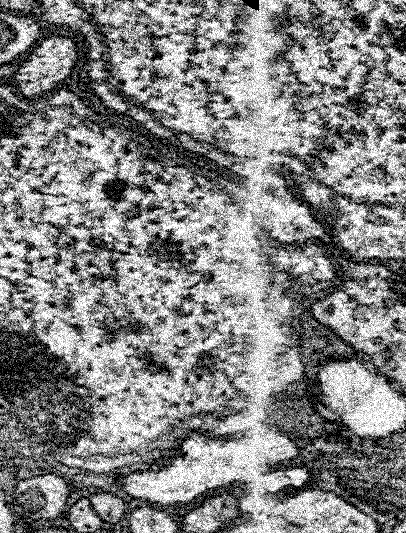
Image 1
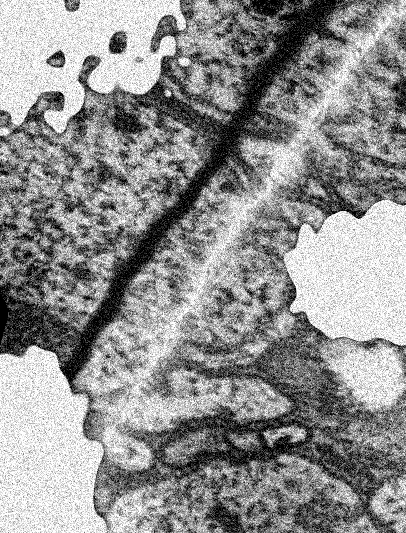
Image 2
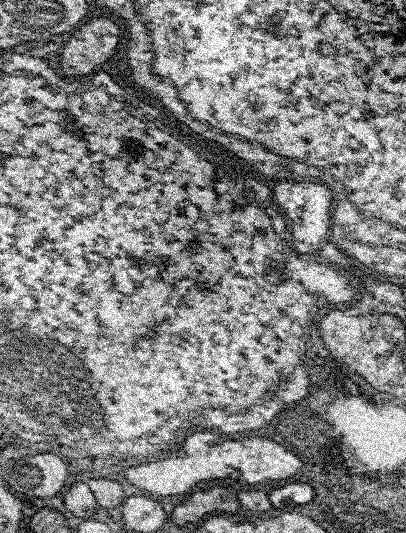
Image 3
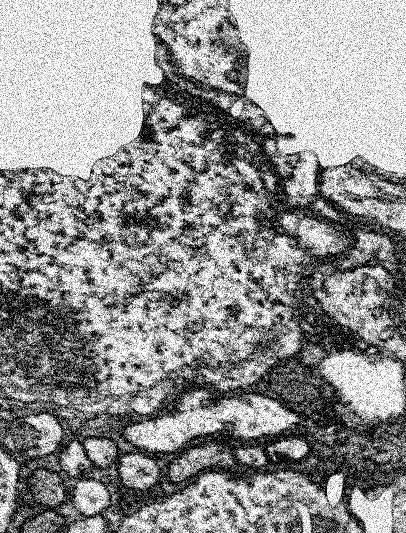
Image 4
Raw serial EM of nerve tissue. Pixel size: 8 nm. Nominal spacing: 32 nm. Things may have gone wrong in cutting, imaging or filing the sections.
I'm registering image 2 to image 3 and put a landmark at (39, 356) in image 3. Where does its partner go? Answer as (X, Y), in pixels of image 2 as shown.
(39, 335)

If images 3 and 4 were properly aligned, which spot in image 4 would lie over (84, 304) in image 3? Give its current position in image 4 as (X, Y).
(75, 263)

